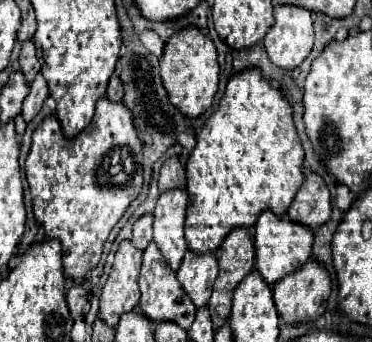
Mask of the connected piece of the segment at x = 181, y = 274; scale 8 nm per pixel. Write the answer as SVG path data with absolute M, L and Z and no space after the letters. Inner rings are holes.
M188 249L180 269L176 271L176 277L182 289L190 295L196 307L202 307L208 303L216 275L218 275L218 259L212 251L204 255L202 253L196 255Z

